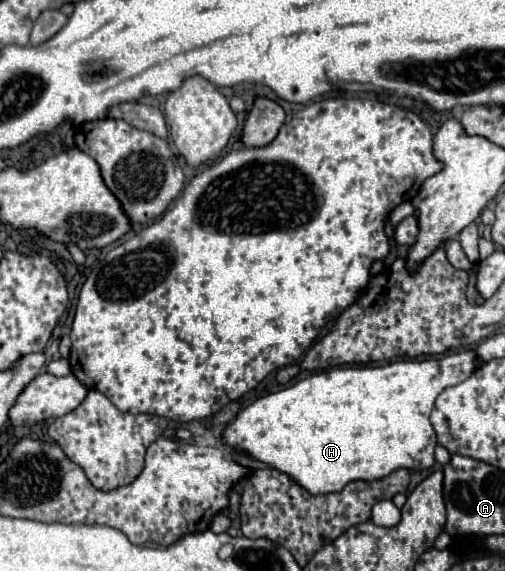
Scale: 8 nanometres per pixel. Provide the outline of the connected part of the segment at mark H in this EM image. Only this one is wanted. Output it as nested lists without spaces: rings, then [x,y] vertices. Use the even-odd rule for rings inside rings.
[[[465,349],[441,357],[421,361],[393,361],[375,367],[335,367],[315,373],[283,391],[257,399],[247,409],[239,411],[233,423],[223,433],[223,443],[243,449],[255,459],[291,475],[313,495],[337,493],[351,481],[373,481],[391,475],[397,469],[423,471],[435,465],[433,449],[437,435],[429,421],[437,395],[449,387],[465,381],[477,367],[481,367],[477,351]]]

